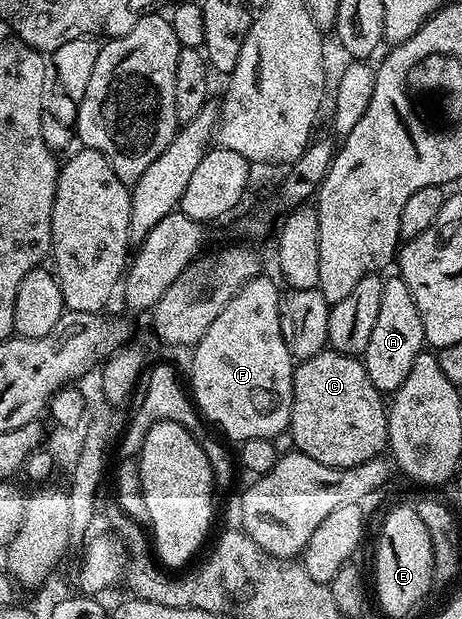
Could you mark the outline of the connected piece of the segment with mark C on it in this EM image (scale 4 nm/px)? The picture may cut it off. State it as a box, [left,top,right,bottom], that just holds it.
[287,347,389,467]

